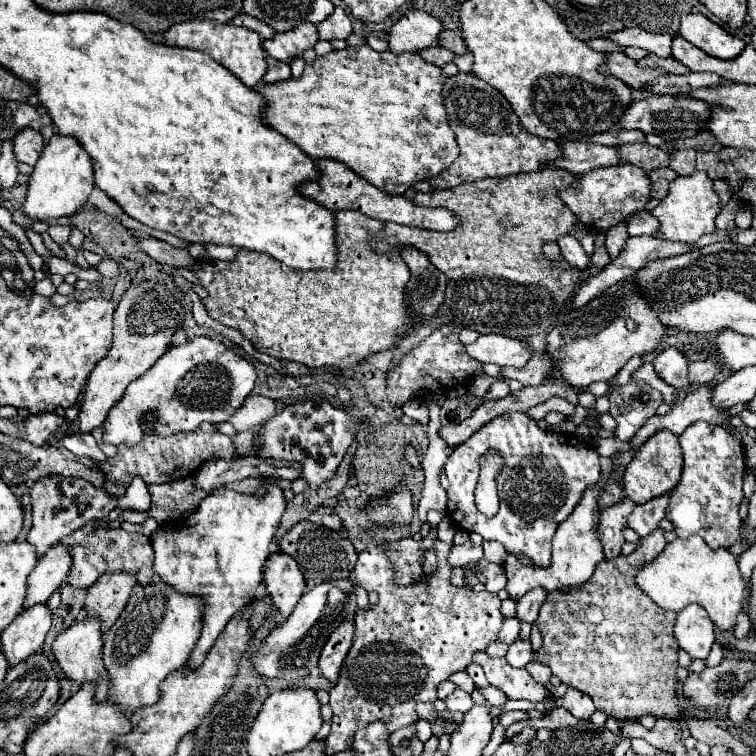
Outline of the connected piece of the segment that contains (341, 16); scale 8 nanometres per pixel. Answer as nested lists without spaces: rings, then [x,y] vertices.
[[[335,8],[331,16],[327,16],[323,22],[317,24],[317,32],[321,40],[335,40],[335,38],[347,38],[353,30],[351,30],[351,20],[345,14],[343,8]]]

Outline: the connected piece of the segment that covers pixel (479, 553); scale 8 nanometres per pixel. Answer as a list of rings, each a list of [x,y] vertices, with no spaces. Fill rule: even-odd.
[[[465,542],[459,546],[453,546],[449,552],[449,566],[453,568],[463,568],[471,560],[481,560],[483,558],[483,548],[475,546],[473,542]]]

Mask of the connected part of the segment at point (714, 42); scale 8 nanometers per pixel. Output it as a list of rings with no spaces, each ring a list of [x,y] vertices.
[[[683,14],[679,36],[683,36],[687,42],[695,44],[709,56],[715,56],[721,60],[731,60],[745,48],[743,40],[727,34],[721,26],[713,24],[703,14]]]

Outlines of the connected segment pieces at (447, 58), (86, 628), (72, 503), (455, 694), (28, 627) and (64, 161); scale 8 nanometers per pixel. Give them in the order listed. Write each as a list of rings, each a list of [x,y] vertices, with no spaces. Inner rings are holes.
[[[435,46],[435,48],[425,48],[425,50],[421,50],[419,56],[421,56],[425,62],[429,62],[429,64],[443,66],[443,64],[451,62],[455,54],[449,52],[449,50],[445,50],[445,48],[437,48],[437,46]]]
[[[81,620],[77,624],[73,624],[71,628],[67,628],[65,632],[61,632],[51,650],[55,654],[55,660],[59,664],[59,668],[65,672],[65,678],[73,680],[75,686],[83,686],[87,682],[95,684],[95,702],[105,702],[109,696],[109,678],[105,676],[105,666],[101,664],[101,620]]]
[[[49,476],[47,484],[33,484],[31,492],[31,514],[33,526],[27,534],[27,542],[35,546],[37,558],[41,558],[53,544],[57,544],[63,536],[81,528],[89,520],[103,520],[117,506],[117,498],[109,496],[105,490],[93,488],[89,482],[81,478],[55,478]]]
[[[457,688],[457,690],[451,692],[449,698],[445,698],[445,706],[451,712],[463,712],[465,714],[467,710],[473,708],[473,700],[471,700],[471,696],[467,692],[463,692],[463,690]]]
[[[37,604],[21,612],[21,616],[17,616],[13,624],[9,624],[1,634],[5,660],[11,666],[15,666],[29,658],[31,654],[37,654],[49,632],[49,626],[51,612],[45,604]]]
[[[53,134],[53,138],[47,142],[43,150],[43,156],[37,160],[29,176],[23,212],[29,218],[43,222],[73,216],[77,210],[85,206],[91,190],[93,190],[93,166],[87,152],[71,136]]]

